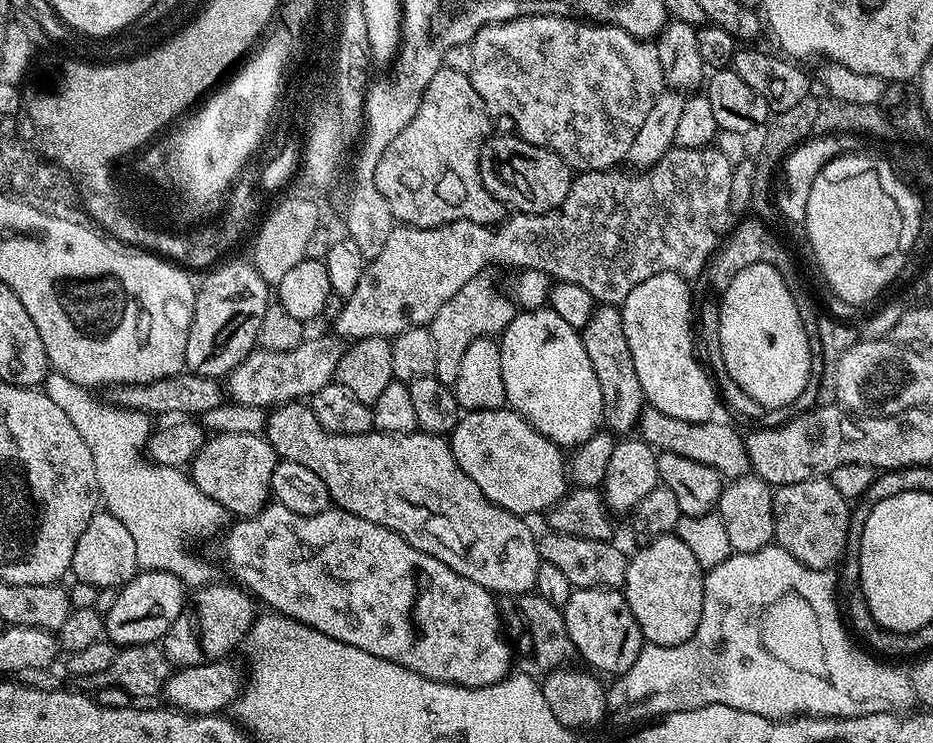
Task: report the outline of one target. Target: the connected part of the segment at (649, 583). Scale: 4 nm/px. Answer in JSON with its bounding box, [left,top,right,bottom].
[622,534,705,648]

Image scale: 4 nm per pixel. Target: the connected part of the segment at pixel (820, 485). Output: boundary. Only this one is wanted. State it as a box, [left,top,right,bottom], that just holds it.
[772,479,850,570]

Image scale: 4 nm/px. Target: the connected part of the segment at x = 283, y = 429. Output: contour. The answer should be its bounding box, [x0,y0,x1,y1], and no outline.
[266,402,576,678]

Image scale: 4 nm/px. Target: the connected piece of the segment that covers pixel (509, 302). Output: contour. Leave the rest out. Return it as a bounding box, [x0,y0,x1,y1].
[430,278,518,386]

